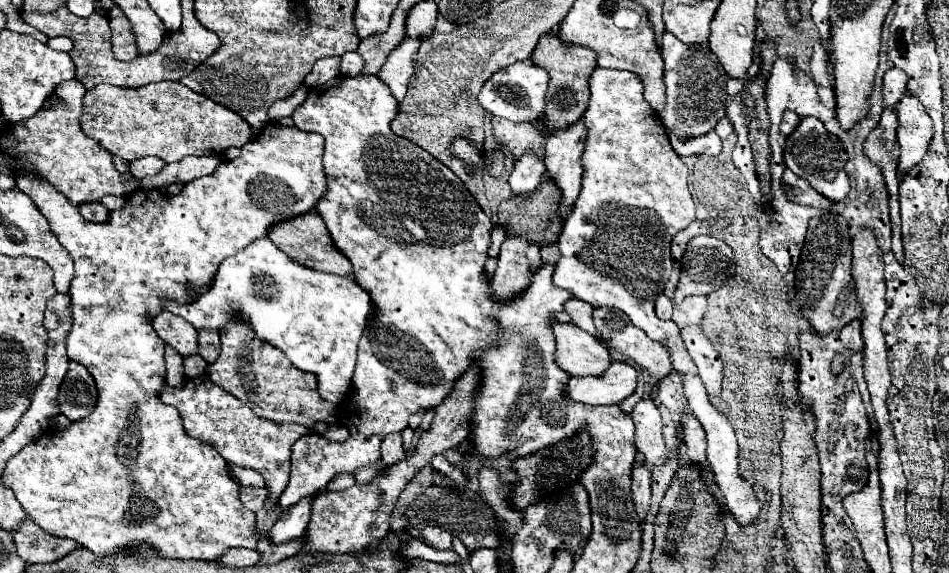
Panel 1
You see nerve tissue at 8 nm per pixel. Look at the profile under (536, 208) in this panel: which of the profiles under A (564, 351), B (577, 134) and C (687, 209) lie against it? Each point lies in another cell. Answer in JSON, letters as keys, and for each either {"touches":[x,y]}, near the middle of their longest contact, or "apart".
{"A":"apart","B":{"touches":[560,195]},"C":{"touches":[560,231]}}

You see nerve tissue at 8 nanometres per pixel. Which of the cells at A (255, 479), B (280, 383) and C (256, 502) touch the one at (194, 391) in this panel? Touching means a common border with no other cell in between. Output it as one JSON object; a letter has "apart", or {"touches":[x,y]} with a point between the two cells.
{"A":{"touches":[250,468]},"B":{"touches":[250,407]},"C":{"touches":[266,497]}}

